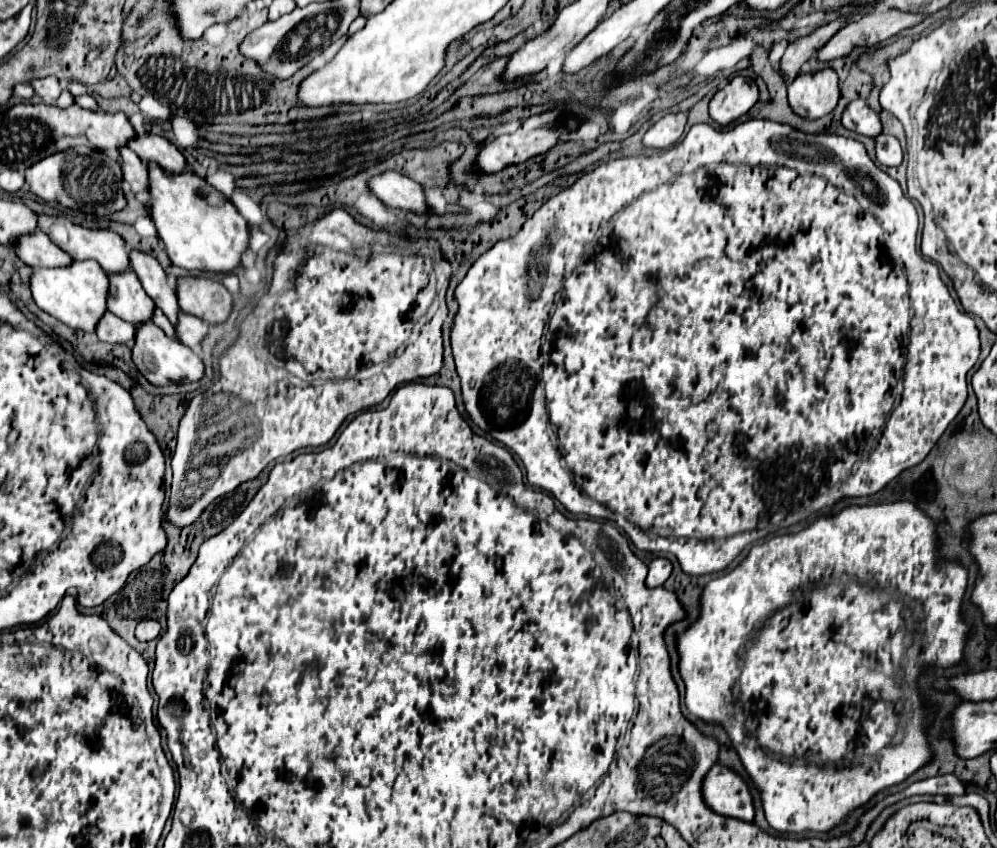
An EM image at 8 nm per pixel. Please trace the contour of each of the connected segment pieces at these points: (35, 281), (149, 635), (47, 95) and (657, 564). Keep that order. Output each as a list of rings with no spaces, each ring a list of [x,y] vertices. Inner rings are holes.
[[[72,260],[64,268],[32,268],[30,290],[34,302],[74,330],[94,332],[98,318],[106,312],[108,274],[94,260]]]
[[[146,618],[146,620],[140,620],[136,626],[136,638],[142,642],[154,640],[158,634],[160,634],[160,622],[158,620]]]
[[[46,76],[46,78],[40,78],[40,80],[30,80],[30,86],[34,88],[34,92],[36,92],[46,104],[54,104],[56,98],[60,96],[60,92],[62,92],[56,76]]]
[[[656,558],[656,560],[652,560],[650,570],[648,570],[648,578],[646,578],[646,586],[650,586],[650,588],[662,586],[668,580],[670,572],[672,572],[672,564],[670,564],[668,558]]]

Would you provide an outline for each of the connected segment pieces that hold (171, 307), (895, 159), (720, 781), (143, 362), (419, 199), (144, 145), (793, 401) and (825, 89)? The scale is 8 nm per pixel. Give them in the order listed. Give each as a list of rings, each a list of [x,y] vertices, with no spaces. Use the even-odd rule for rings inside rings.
[[[130,250],[130,268],[138,274],[138,280],[146,294],[154,300],[156,308],[160,308],[170,322],[178,316],[178,298],[174,294],[174,286],[168,284],[166,272],[158,264],[154,256],[142,250]]]
[[[878,134],[876,138],[876,160],[884,166],[898,166],[902,162],[900,142],[890,134]]]
[[[712,766],[704,778],[706,804],[716,814],[726,814],[746,822],[754,820],[754,802],[746,780],[728,766]]]
[[[142,322],[136,328],[136,336],[134,336],[134,346],[132,346],[132,362],[136,364],[136,368],[140,370],[140,374],[150,380],[154,386],[160,384],[168,384],[168,382],[196,382],[202,378],[204,374],[204,364],[198,358],[196,352],[192,352],[188,346],[184,346],[182,342],[178,342],[176,338],[166,336],[156,324],[152,322]]]
[[[386,170],[378,176],[372,176],[368,180],[368,188],[386,206],[400,208],[404,212],[426,214],[428,204],[424,200],[422,186],[396,170]]]
[[[136,134],[126,142],[130,150],[134,150],[144,162],[158,162],[158,166],[170,172],[186,172],[186,160],[182,152],[160,134]]]
[[[752,118],[752,120],[746,120],[746,122],[742,122],[742,124],[736,124],[736,126],[732,126],[732,128],[724,128],[724,130],[716,130],[716,128],[712,128],[712,126],[708,126],[708,124],[694,124],[694,126],[692,126],[692,128],[690,128],[690,130],[688,130],[688,134],[686,134],[686,136],[684,136],[684,138],[682,138],[682,140],[680,140],[680,142],[678,142],[678,144],[674,144],[674,146],[670,146],[670,148],[668,148],[668,150],[664,150],[664,152],[660,152],[660,154],[654,154],[654,156],[644,156],[644,154],[638,154],[638,156],[622,156],[622,158],[614,158],[614,160],[608,160],[608,162],[604,162],[604,164],[600,164],[600,166],[596,166],[596,168],[594,168],[594,170],[590,170],[590,172],[586,172],[586,174],[582,174],[582,176],[580,176],[580,178],[578,178],[578,180],[576,180],[576,182],[574,182],[574,184],[572,184],[572,186],[568,186],[568,188],[564,188],[564,190],[562,190],[562,192],[558,192],[558,194],[556,194],[556,196],[552,196],[552,198],[548,198],[548,200],[546,200],[546,202],[544,202],[544,204],[542,204],[542,206],[540,206],[540,208],[538,208],[538,210],[536,210],[536,212],[534,212],[534,216],[532,216],[532,218],[530,218],[530,220],[526,220],[526,222],[524,222],[524,224],[522,224],[522,228],[520,228],[520,232],[518,232],[518,234],[514,234],[514,236],[510,236],[510,238],[504,238],[504,240],[498,240],[498,242],[496,242],[496,244],[494,244],[494,246],[492,246],[492,248],[490,248],[490,250],[486,250],[486,252],[484,252],[484,254],[482,254],[482,256],[480,256],[480,258],[478,258],[478,260],[476,260],[476,262],[474,262],[474,264],[472,264],[472,268],[470,268],[470,270],[468,270],[468,274],[466,274],[466,276],[464,276],[464,280],[462,280],[462,282],[460,282],[460,284],[458,284],[458,286],[456,286],[456,300],[458,300],[458,306],[460,306],[460,310],[458,310],[458,314],[456,314],[456,318],[454,318],[454,326],[452,326],[452,334],[450,334],[450,338],[452,338],[452,354],[453,354],[453,357],[454,357],[454,362],[455,362],[455,365],[456,365],[456,370],[458,370],[458,376],[460,376],[460,380],[462,380],[462,398],[464,398],[464,404],[466,404],[466,410],[468,410],[468,414],[470,414],[470,418],[472,418],[472,420],[474,420],[474,424],[476,424],[476,426],[478,426],[478,428],[482,428],[482,430],[484,430],[484,432],[488,432],[488,434],[490,434],[490,436],[492,436],[492,438],[494,438],[494,440],[498,440],[498,442],[502,442],[502,444],[506,444],[506,448],[509,448],[509,449],[510,449],[510,451],[511,451],[511,452],[516,452],[516,454],[518,454],[518,456],[520,456],[520,460],[522,460],[522,462],[524,462],[524,466],[526,466],[526,472],[528,472],[528,482],[530,482],[530,484],[532,484],[532,486],[538,486],[538,488],[542,488],[542,490],[546,490],[546,492],[550,492],[550,494],[552,494],[552,496],[554,496],[554,498],[556,498],[556,500],[558,500],[558,502],[560,502],[560,504],[562,504],[562,506],[564,506],[564,508],[565,508],[565,509],[566,509],[566,510],[568,510],[568,511],[569,511],[569,512],[570,512],[570,513],[571,513],[571,514],[574,514],[574,515],[579,515],[579,514],[582,514],[582,515],[586,515],[586,516],[590,516],[590,517],[592,517],[592,518],[606,518],[606,520],[614,520],[614,522],[616,522],[616,524],[618,524],[618,526],[620,526],[620,528],[622,528],[622,530],[624,530],[624,532],[626,532],[626,534],[628,534],[628,538],[630,538],[630,540],[632,540],[632,542],[634,542],[634,546],[636,546],[636,548],[640,548],[640,550],[646,550],[646,552],[668,552],[668,554],[674,554],[674,556],[676,556],[676,558],[678,558],[678,562],[680,562],[680,566],[682,566],[682,572],[684,572],[684,574],[688,574],[688,576],[702,576],[702,574],[712,574],[712,572],[722,572],[722,570],[726,570],[726,568],[728,568],[728,566],[730,566],[730,564],[732,564],[732,560],[734,560],[734,558],[736,558],[736,556],[738,556],[738,554],[740,554],[740,552],[742,552],[742,550],[744,550],[744,548],[746,548],[746,546],[748,546],[748,544],[752,544],[752,542],[756,542],[756,540],[762,540],[762,538],[766,538],[766,536],[768,536],[768,534],[774,534],[774,532],[778,532],[778,530],[780,530],[780,528],[788,528],[788,526],[794,526],[794,524],[798,524],[798,522],[802,522],[802,520],[806,520],[806,518],[810,518],[810,516],[812,516],[812,514],[816,514],[816,512],[820,512],[820,510],[822,510],[822,508],[832,508],[832,506],[836,506],[836,504],[838,504],[838,502],[840,502],[840,500],[844,500],[844,498],[858,498],[858,496],[870,496],[870,494],[876,494],[876,492],[878,492],[878,490],[882,490],[882,488],[884,488],[884,486],[886,486],[886,484],[888,484],[888,482],[890,482],[890,480],[894,480],[894,478],[896,478],[896,476],[898,476],[898,474],[900,474],[900,472],[904,472],[904,470],[908,470],[908,468],[912,468],[912,466],[916,466],[916,464],[920,464],[920,462],[922,462],[922,460],[924,460],[924,458],[926,458],[926,456],[928,456],[928,452],[930,452],[930,450],[932,450],[932,448],[934,448],[934,444],[936,444],[936,442],[938,442],[938,438],[940,438],[940,436],[942,436],[942,434],[944,434],[944,430],[946,430],[946,426],[948,426],[948,424],[950,424],[950,422],[952,422],[952,420],[954,420],[954,418],[956,418],[956,414],[958,414],[958,412],[960,412],[960,408],[962,408],[962,406],[964,406],[964,400],[966,400],[966,374],[968,374],[968,372],[970,372],[970,368],[972,368],[972,366],[974,366],[974,364],[976,364],[976,360],[978,360],[978,350],[980,350],[980,338],[978,338],[978,328],[976,328],[976,324],[974,324],[974,320],[972,320],[972,318],[970,318],[970,316],[968,316],[968,314],[964,314],[964,312],[960,312],[960,310],[958,310],[958,306],[956,306],[956,302],[954,302],[954,300],[952,300],[952,296],[950,296],[950,292],[948,292],[948,288],[946,288],[946,284],[944,284],[944,282],[942,282],[942,280],[940,280],[940,276],[938,276],[938,274],[940,274],[940,272],[938,272],[938,266],[936,266],[936,264],[932,264],[932,262],[926,262],[926,260],[922,260],[922,256],[920,256],[920,254],[918,254],[918,250],[916,250],[916,234],[918,234],[918,214],[916,214],[916,208],[914,208],[914,206],[912,206],[912,202],[910,202],[910,200],[908,200],[908,198],[906,198],[906,196],[904,196],[904,192],[902,192],[902,188],[900,188],[900,184],[898,184],[898,182],[896,182],[896,180],[894,180],[894,178],[890,178],[890,176],[888,176],[888,174],[886,174],[886,172],[884,172],[884,170],[880,170],[880,168],[878,168],[878,166],[876,166],[876,164],[874,164],[874,162],[872,162],[872,160],[870,160],[870,158],[868,158],[868,154],[866,154],[866,148],[864,148],[864,146],[862,146],[862,142],[858,142],[858,140],[852,140],[852,138],[844,138],[844,136],[836,136],[836,134],[808,134],[808,132],[802,132],[802,130],[796,130],[796,128],[792,128],[792,126],[788,126],[788,124],[780,124],[780,122],[772,122],[772,120],[756,120],[756,118]],[[550,266],[552,266],[552,268],[554,268],[554,266],[560,266],[560,268],[558,268],[558,272],[554,272],[554,278],[552,278],[552,274],[550,274],[550,270],[552,270],[552,268],[550,268]],[[908,302],[910,302],[910,306],[914,306],[914,310],[912,310],[912,322],[910,322],[910,350],[906,350],[906,344],[908,344]],[[550,318],[554,318],[554,322],[552,322],[552,328],[546,328],[546,330],[544,330],[544,327],[545,327],[545,325],[546,325],[546,323],[547,323],[547,322],[548,322],[548,321],[549,321],[549,319],[550,319]],[[543,330],[544,330],[544,342],[542,342],[542,356],[544,356],[544,364],[540,364],[540,362],[538,362],[538,346],[540,346],[540,338],[542,338],[542,336],[543,336]],[[538,366],[542,366],[542,376],[544,376],[544,384],[546,384],[546,386],[544,386],[544,390],[546,390],[546,406],[542,406],[542,390],[540,390],[540,388],[538,388],[538,384],[540,384],[540,382],[538,382],[538,376],[540,376],[540,374],[538,374]],[[546,410],[548,410],[548,416],[550,416],[550,424],[554,424],[554,426],[556,426],[556,438],[558,438],[558,444],[560,444],[560,450],[562,450],[562,456],[564,456],[564,460],[566,460],[566,464],[568,464],[568,470],[570,470],[570,472],[572,472],[572,478],[574,478],[574,482],[570,482],[570,472],[568,472],[568,470],[566,470],[566,466],[562,466],[562,456],[560,456],[560,453],[559,453],[559,451],[558,451],[558,448],[556,448],[556,446],[554,446],[554,444],[552,444],[552,436],[550,436],[550,426],[548,426],[548,422],[546,422]]]
[[[822,68],[816,72],[800,72],[788,84],[788,102],[802,118],[822,118],[832,112],[840,98],[838,74],[834,68]]]

